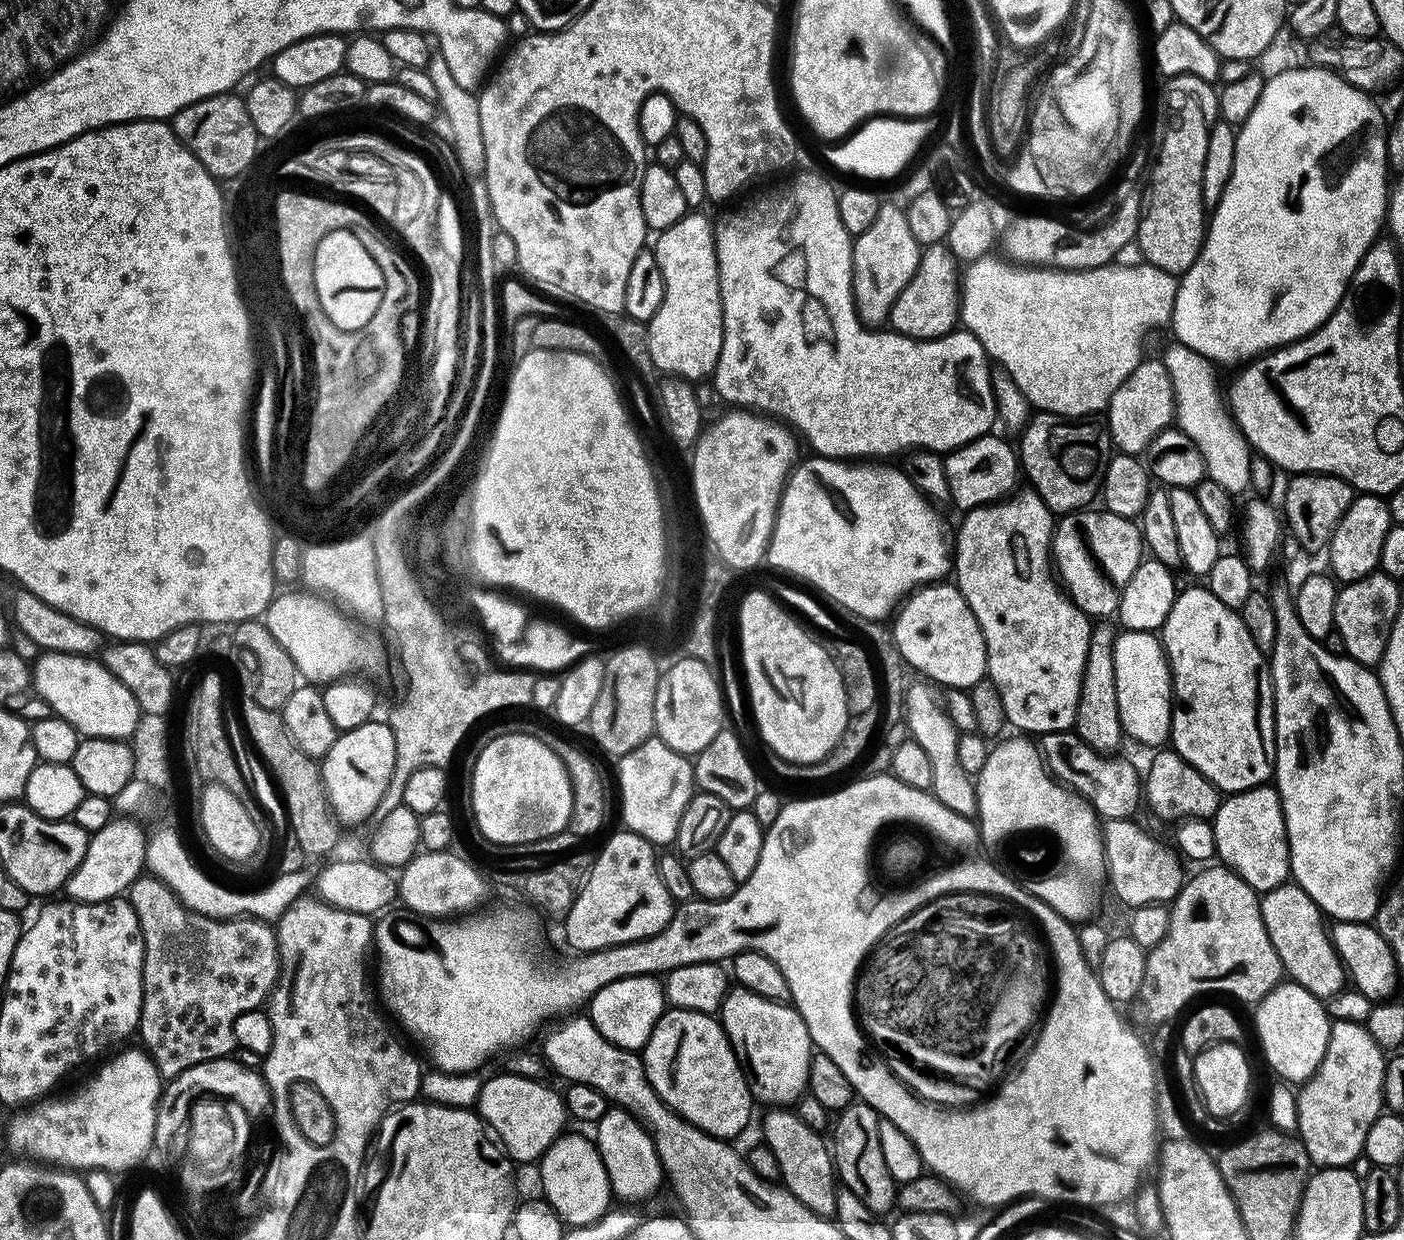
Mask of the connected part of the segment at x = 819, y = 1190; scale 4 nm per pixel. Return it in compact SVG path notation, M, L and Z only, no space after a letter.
M786 1108L772 1112L764 1120L763 1143L778 1158L781 1181L797 1200L816 1216L824 1219L835 1217L837 1196L840 1189L835 1159L831 1147L800 1117Z

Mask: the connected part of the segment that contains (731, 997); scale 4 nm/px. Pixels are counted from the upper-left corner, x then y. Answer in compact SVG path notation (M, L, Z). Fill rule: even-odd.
M742 987L731 989L718 1013L740 1063L750 1073L753 1097L768 1106L794 1106L809 1091L814 1045L812 1035L795 1007L766 1002Z

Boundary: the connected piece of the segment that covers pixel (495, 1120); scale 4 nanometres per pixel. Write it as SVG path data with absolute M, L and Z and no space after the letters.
M496 1076L493 1080L483 1081L478 1115L517 1165L535 1165L543 1160L550 1146L565 1135L570 1108L561 1093L559 1096L540 1080L531 1080L528 1076Z

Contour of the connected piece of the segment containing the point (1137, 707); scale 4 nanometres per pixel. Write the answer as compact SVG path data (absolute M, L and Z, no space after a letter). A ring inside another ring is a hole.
M1121 631L1114 646L1114 670L1118 674L1118 710L1129 741L1137 740L1151 750L1160 750L1172 738L1172 668L1159 635Z

